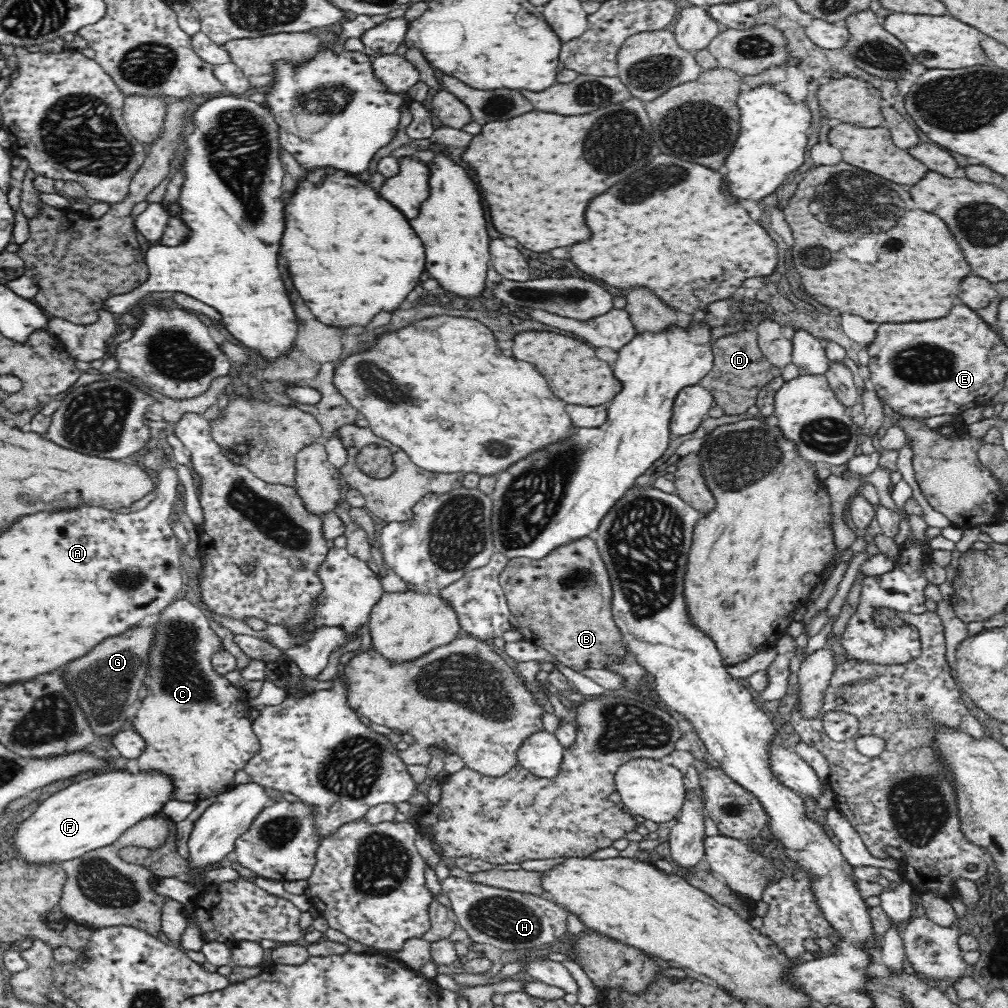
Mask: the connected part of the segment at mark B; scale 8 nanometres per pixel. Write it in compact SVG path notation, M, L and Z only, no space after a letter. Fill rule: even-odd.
M590 537L568 542L552 550L542 560L526 557L511 558L499 574L506 605L512 616L512 624L521 636L534 646L539 646L558 660L562 666L582 673L586 668L612 671L612 664L618 664L626 658L627 643L615 623L612 614L612 583L610 575L596 548L596 541Z

